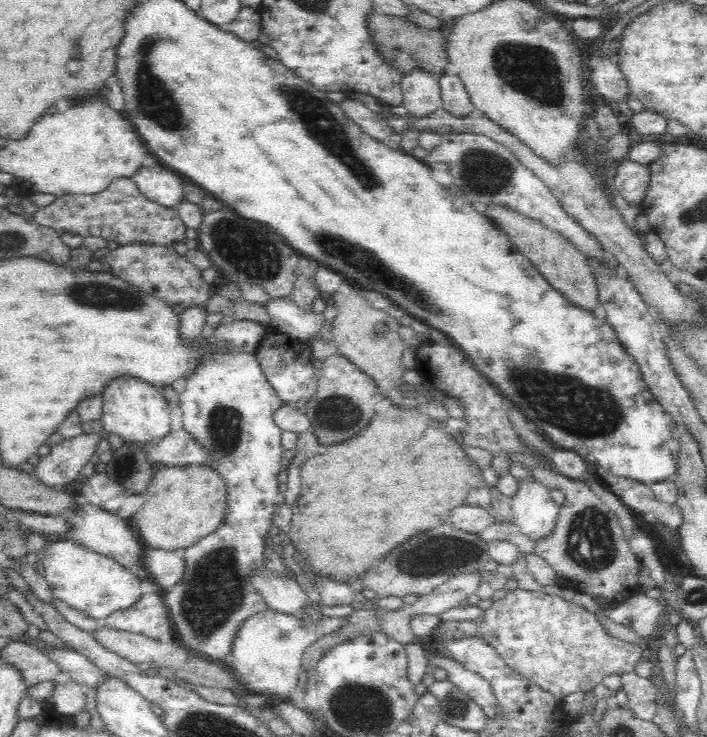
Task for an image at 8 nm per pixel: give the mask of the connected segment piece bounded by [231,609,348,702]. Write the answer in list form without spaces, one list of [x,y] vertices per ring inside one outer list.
[[[264,609],[248,617],[236,631],[232,647],[232,671],[242,686],[259,695],[268,695],[271,701],[288,701],[300,683],[301,660],[305,650],[318,638],[340,630],[348,616],[323,616],[317,623],[296,615]]]

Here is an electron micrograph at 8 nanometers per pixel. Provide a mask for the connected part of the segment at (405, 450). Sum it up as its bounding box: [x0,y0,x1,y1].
[287,401,485,588]

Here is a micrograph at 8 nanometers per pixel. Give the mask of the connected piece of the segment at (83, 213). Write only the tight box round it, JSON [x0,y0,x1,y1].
[31,178,186,248]

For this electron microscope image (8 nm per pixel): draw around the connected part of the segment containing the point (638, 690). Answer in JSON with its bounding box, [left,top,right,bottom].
[621,671,657,721]

